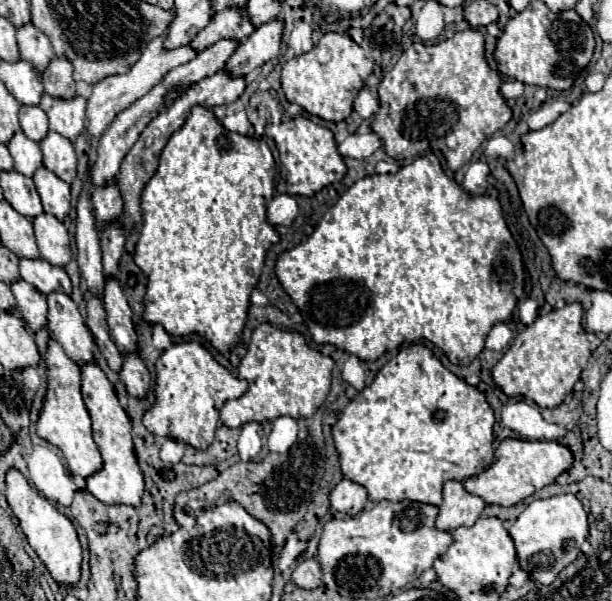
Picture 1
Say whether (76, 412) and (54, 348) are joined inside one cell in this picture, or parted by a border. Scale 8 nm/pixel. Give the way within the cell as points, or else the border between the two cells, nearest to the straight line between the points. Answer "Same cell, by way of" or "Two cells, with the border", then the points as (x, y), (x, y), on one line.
Same cell, by way of (74, 387)

